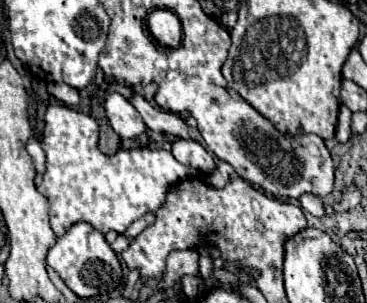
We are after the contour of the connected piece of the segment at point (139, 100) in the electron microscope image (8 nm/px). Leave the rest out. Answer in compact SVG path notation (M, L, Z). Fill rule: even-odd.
M132 95L130 97L130 103L142 115L142 119L144 119L144 123L146 123L148 129L160 131L160 133L166 133L166 135L176 135L176 137L188 139L188 127L180 119L180 115L170 113L170 111L164 111L158 105L148 103L142 95Z

